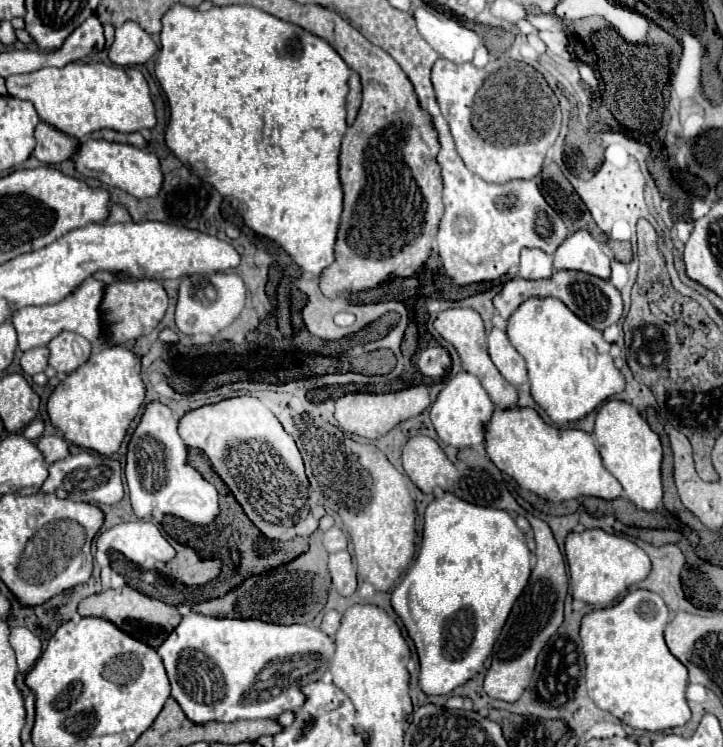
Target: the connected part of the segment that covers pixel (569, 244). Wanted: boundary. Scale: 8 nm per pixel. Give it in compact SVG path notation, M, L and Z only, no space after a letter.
M578 229L568 235L560 249L554 253L554 269L574 269L584 271L602 279L610 277L610 257L604 253L602 245L586 231Z

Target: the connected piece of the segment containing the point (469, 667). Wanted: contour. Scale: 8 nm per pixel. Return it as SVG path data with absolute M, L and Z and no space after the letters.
M448 491L426 507L420 553L392 591L392 607L416 645L420 659L420 689L424 693L446 695L484 669L484 661L490 655L514 601L528 583L530 569L526 535L518 529L508 511L472 505Z

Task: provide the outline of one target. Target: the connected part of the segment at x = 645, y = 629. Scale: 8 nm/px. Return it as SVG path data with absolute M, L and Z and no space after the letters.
M646 589L630 591L618 605L592 611L580 623L590 699L634 729L666 731L690 719L684 699L688 671L664 643L666 623L668 609L662 597Z

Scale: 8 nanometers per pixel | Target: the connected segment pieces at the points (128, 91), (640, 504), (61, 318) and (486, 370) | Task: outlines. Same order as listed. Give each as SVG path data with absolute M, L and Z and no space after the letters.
M68 63L66 67L42 67L32 73L6 79L8 95L34 103L40 121L76 137L78 141L98 129L140 131L156 125L154 105L144 75L136 67L106 63Z
M616 399L602 403L596 413L594 437L598 441L604 467L620 481L628 499L638 509L654 511L662 499L662 479L660 479L662 445L658 435L640 417L638 409L626 401L616 401Z
M88 277L68 297L64 297L64 301L58 301L56 305L18 309L12 315L12 325L18 333L18 347L22 351L28 351L28 349L46 345L50 339L54 339L64 329L82 335L88 341L98 341L100 335L102 335L102 331L100 331L100 313L98 313L102 291L104 291L104 283L96 281L94 277Z
M446 309L446 311L438 313L438 317L434 319L434 329L448 343L452 343L456 347L464 371L476 375L482 381L482 387L488 391L488 395L496 407L506 409L506 407L516 405L516 399L518 399L516 387L512 387L508 381L504 381L504 377L500 375L500 371L496 369L496 365L492 363L492 359L486 351L486 329L484 329L484 323L482 323L482 317L478 315L478 311L474 311L474 309Z

